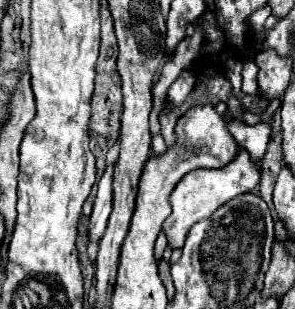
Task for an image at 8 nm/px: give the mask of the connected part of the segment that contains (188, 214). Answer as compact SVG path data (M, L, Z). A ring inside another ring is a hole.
M239 148L237 156L227 166L223 166L219 170L203 170L203 168L199 168L199 170L189 172L187 176L183 176L181 182L177 184L177 188L173 190L171 198L169 198L169 202L173 206L173 212L163 224L169 246L171 248L183 246L185 236L187 236L189 228L195 222L199 222L203 218L209 218L215 212L215 208L225 204L229 198L251 192L259 184L259 180L261 180L261 160L255 162L249 156L249 152L245 152L245 148Z

